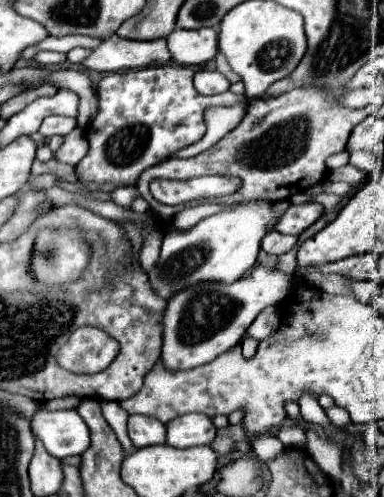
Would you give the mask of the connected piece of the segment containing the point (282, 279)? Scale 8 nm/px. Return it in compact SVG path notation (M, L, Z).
M256 267L252 275L242 277L230 285L224 283L204 283L196 287L188 287L176 293L164 311L162 327L164 327L164 345L162 345L162 361L166 369L186 371L214 361L218 355L238 345L256 319L256 315L286 299L292 277L278 269Z

